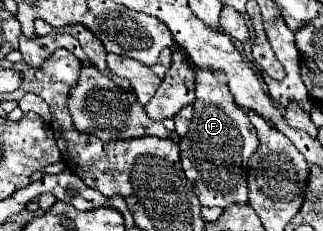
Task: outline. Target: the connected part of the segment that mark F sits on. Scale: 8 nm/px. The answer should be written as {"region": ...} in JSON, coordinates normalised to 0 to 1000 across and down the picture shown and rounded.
{"region":[[[591,281],[591,290],[598,290],[598,307],[604,307],[604,411],[610,411],[610,429],[604,429],[604,446],[598,446],[604,498],[598,498],[598,515],[591,515],[585,567],[579,567],[579,584],[560,602],[560,714],[567,714],[567,740],[573,740],[579,775],[598,792],[604,835],[610,835],[610,861],[616,861],[616,879],[622,879],[628,896],[690,896],[690,905],[697,905],[697,896],[709,896],[709,887],[765,887],[765,697],[771,697],[771,680],[802,645],[796,567],[789,567],[789,550],[777,541],[765,489],[746,481],[746,472],[734,472],[734,455],[728,455],[728,437],[721,437],[721,411],[709,403],[709,385],[697,385],[697,333],[684,333],[684,316],[641,316],[641,299],[610,299],[604,281]]]}

